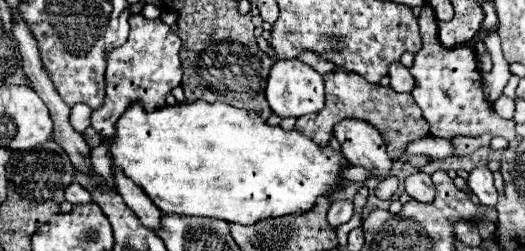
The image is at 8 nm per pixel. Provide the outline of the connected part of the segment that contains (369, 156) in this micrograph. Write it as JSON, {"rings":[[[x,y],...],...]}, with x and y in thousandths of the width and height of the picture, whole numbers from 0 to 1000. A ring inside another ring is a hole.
{"rings":[[[657,474],[634,506],[634,538],[650,570],[650,602],[669,657],[695,665],[722,705],[745,681],[749,641],[737,618],[733,562],[707,490]]]}

